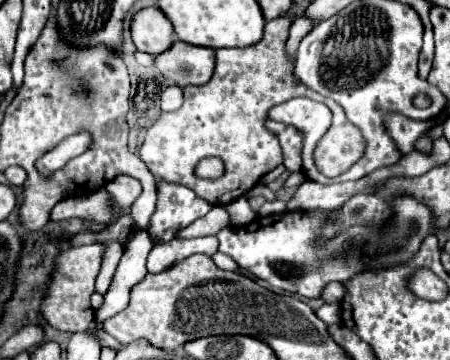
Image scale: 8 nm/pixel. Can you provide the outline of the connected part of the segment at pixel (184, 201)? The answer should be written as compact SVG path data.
M157 180L157 206L149 220L147 234L154 244L168 243L181 228L205 216L211 204L181 184Z

